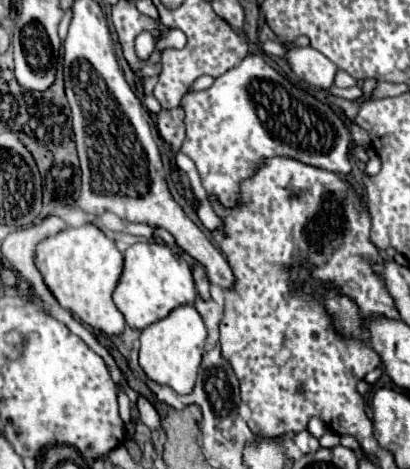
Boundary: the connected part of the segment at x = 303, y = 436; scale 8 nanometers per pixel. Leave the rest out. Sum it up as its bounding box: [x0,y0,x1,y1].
[294,429,320,453]

